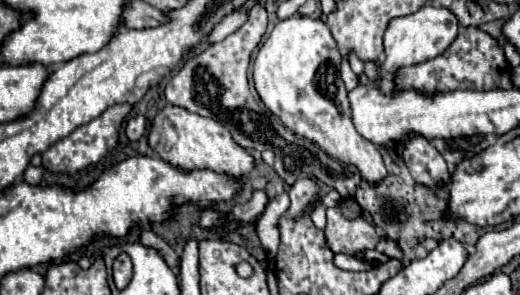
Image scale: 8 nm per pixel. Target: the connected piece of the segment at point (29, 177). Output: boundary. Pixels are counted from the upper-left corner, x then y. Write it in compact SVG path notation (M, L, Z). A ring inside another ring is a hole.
M29 165L24 172L23 179L30 185L38 185L42 181L43 173L44 173L44 168L42 166L35 167Z

